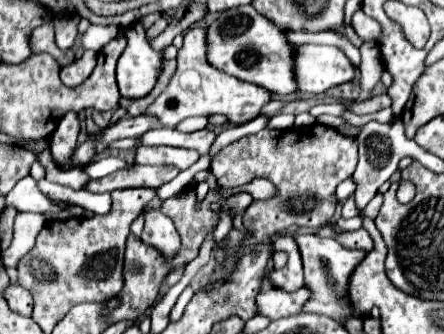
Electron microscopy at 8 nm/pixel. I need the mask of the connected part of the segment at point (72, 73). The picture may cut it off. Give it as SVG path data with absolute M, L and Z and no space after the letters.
M85 51L83 57L76 59L67 67L61 68L61 83L69 89L75 89L77 85L81 85L91 75L91 71L95 69L95 61L97 61L97 53L95 51Z

